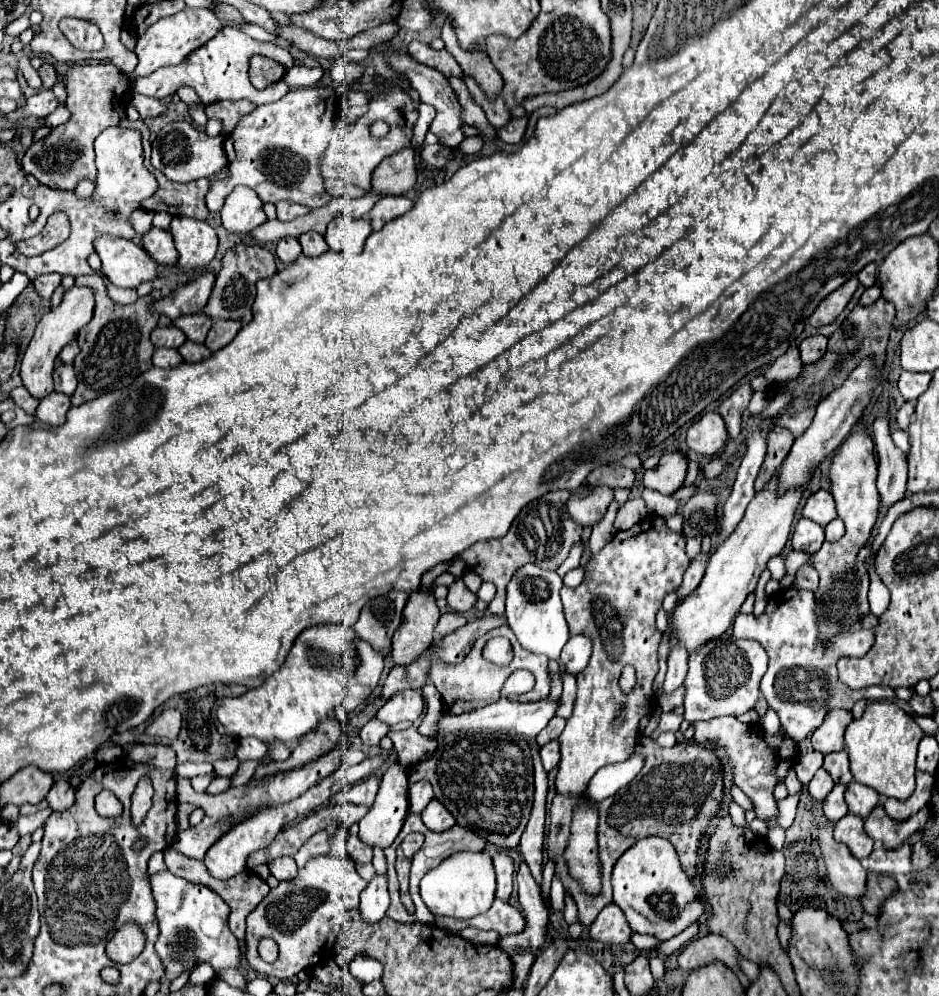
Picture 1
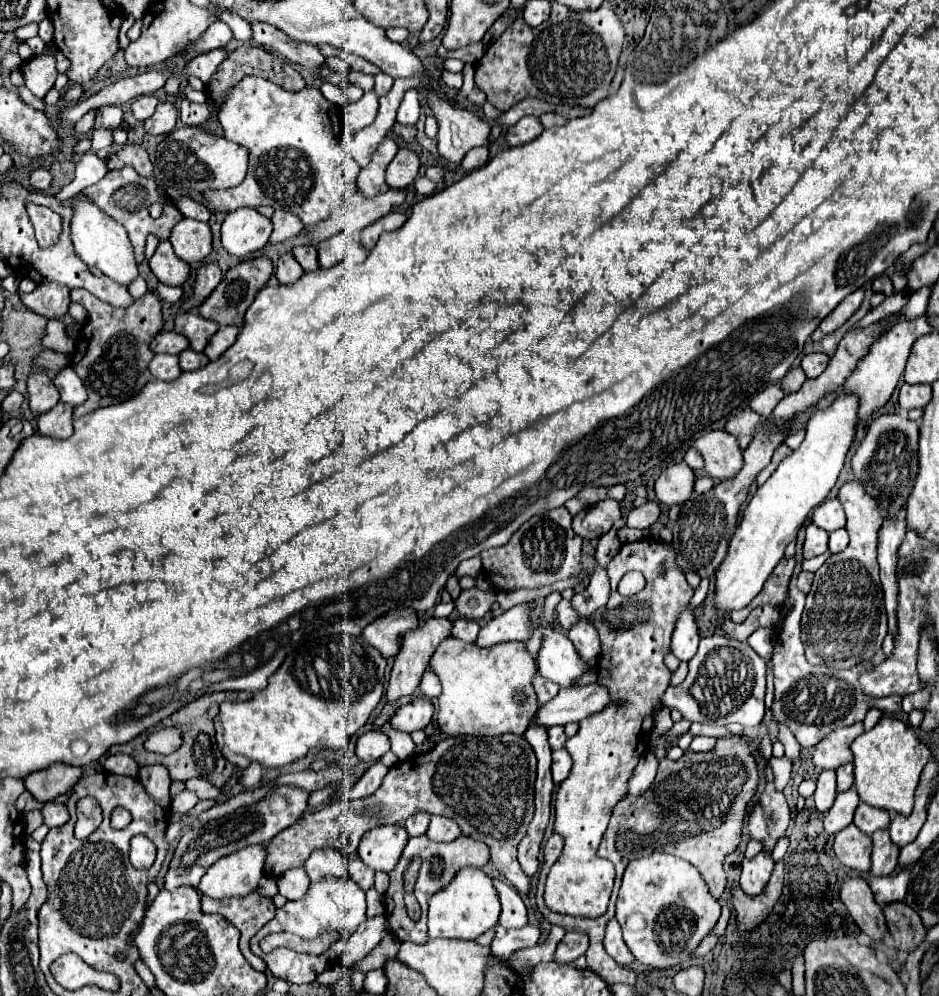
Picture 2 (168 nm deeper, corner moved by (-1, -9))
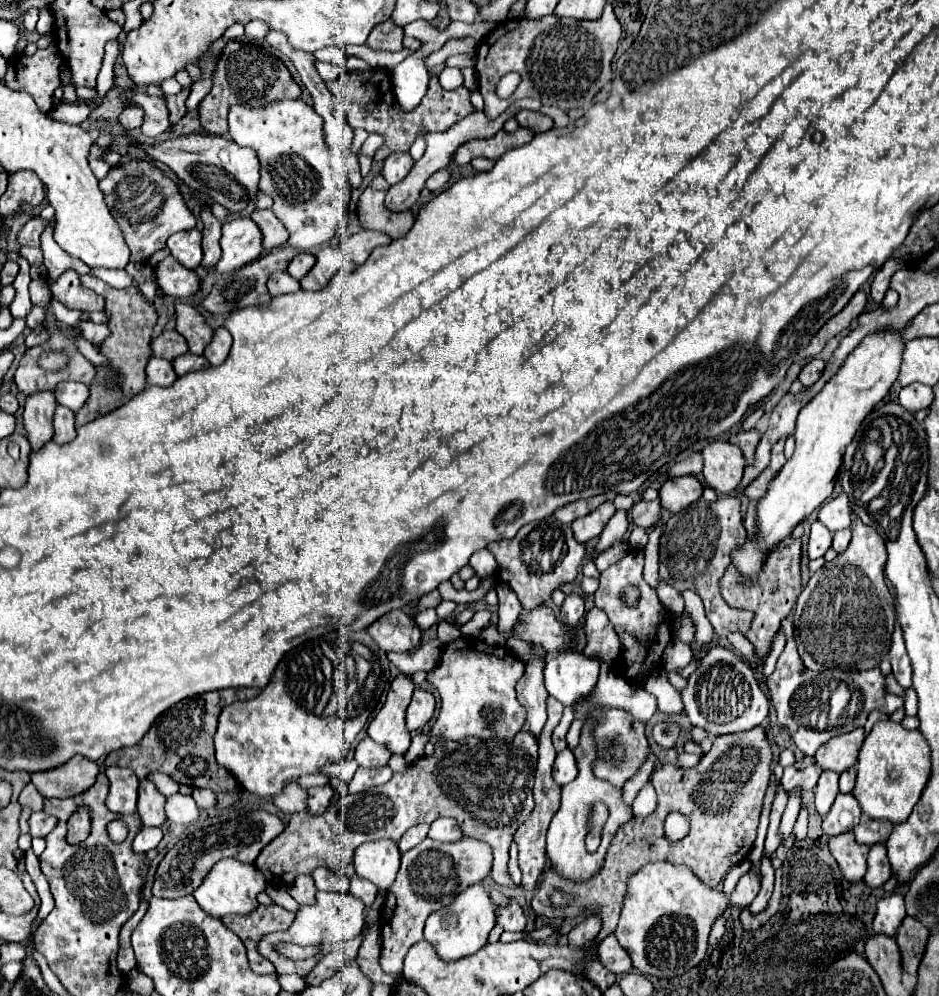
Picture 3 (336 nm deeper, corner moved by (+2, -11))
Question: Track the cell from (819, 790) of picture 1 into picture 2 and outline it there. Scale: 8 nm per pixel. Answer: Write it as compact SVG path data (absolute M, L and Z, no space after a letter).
M823 770L817 780L817 790L813 794L815 806L819 812L827 812L833 806L833 800L837 796L835 788L835 772L833 770Z

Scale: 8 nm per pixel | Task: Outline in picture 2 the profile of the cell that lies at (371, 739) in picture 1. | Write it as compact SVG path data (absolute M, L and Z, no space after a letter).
M365 732L359 740L357 740L357 750L355 754L363 760L363 762L369 762L369 760L379 760L385 752L389 752L389 738L387 734L383 732Z

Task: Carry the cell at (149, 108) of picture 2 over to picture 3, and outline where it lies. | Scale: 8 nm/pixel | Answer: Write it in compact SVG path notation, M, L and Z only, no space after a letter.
M134 104L132 108L124 108L116 120L122 130L134 130L142 126L142 116L144 116L144 110L138 104Z

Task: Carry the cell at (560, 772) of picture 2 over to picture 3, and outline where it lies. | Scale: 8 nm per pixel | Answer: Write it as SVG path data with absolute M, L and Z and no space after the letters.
M562 750L556 760L554 760L554 770L552 770L554 780L564 786L568 782L572 782L578 776L578 768L576 768L576 758L572 754L572 750Z

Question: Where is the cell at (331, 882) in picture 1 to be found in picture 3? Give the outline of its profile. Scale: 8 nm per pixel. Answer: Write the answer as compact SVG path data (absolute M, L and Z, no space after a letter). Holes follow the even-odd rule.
M318 892L316 894L316 904L312 906L300 906L300 910L296 912L296 920L292 922L292 926L284 932L276 932L276 934L268 934L260 940L258 950L264 958L268 958L274 966L278 974L300 974L300 976L308 976L312 972L312 968L318 964L320 958L324 958L326 954L330 954L332 950L336 950L342 942L352 940L360 934L360 930L364 928L364 912L366 906L364 902L360 902L358 898L352 898L352 894L332 894L332 892ZM278 942L292 942L292 944L300 944L300 946L308 946L308 944L320 944L320 954L308 958L308 960L290 960L282 954L276 952L276 944Z

